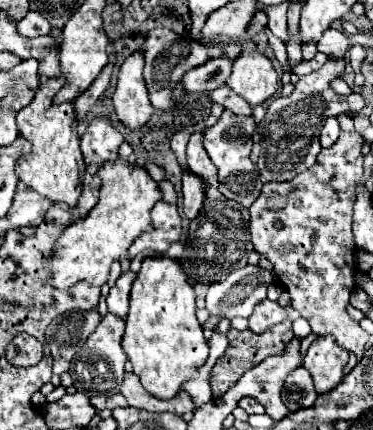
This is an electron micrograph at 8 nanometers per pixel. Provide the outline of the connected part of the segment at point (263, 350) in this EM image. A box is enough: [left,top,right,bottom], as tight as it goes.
[209,320,293,398]

